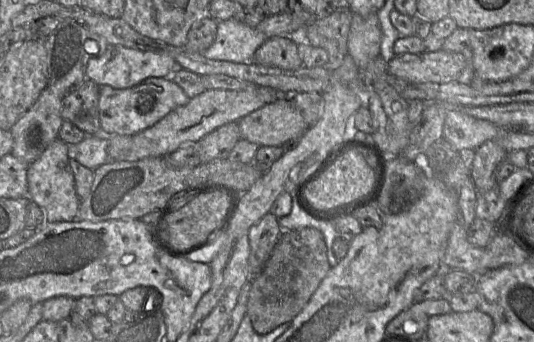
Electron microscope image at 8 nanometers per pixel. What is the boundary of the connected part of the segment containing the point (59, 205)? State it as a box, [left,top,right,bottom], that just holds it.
[28,138,81,223]

